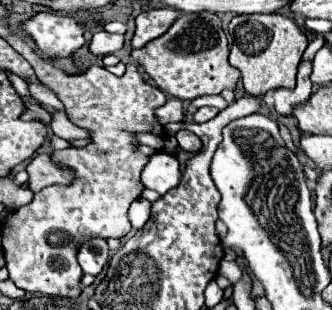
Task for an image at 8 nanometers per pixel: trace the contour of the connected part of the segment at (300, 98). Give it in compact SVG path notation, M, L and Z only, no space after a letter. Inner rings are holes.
M302 62L296 74L296 88L294 90L276 90L274 92L274 108L282 116L290 116L296 106L302 106L312 96L312 82L310 82L310 62Z

